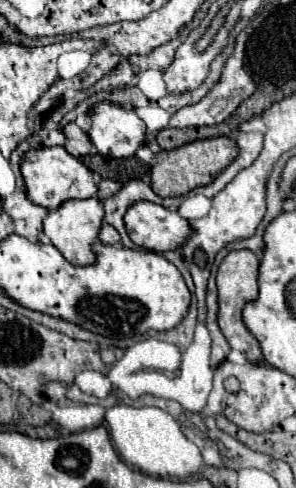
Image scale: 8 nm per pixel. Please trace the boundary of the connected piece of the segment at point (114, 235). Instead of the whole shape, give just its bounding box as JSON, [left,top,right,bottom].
[100,224,120,244]

